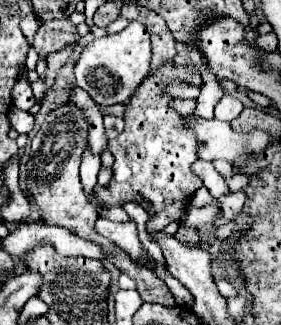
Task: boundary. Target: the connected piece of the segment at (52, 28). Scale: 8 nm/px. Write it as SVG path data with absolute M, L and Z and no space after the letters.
M49 20L35 32L33 48L37 50L39 58L47 58L51 52L71 46L77 38L77 26L71 20Z

